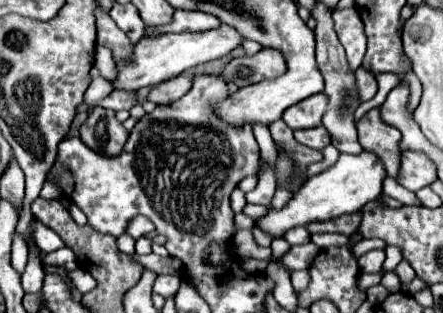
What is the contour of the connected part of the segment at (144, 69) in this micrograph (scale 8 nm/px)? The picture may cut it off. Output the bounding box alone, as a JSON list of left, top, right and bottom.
[111,25,243,91]

